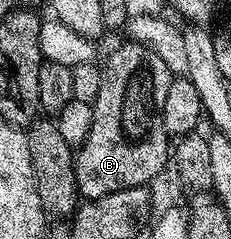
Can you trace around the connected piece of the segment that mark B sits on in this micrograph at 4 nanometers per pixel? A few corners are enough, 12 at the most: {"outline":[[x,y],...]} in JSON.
{"outline":[[124,41],[102,63],[75,152],[85,200],[143,187],[170,162],[173,78]]}

